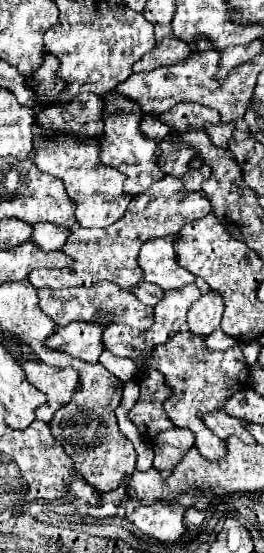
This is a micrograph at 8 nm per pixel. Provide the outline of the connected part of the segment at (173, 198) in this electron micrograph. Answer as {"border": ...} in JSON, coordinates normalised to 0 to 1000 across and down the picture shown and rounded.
{"border":[[[621,318],[614,325],[583,329],[561,347],[538,347],[500,358],[477,376],[477,387],[439,398],[417,412],[311,412],[280,409],[280,427],[265,427],[258,441],[235,448],[258,463],[280,467],[280,477],[227,485],[227,488],[144,488],[106,499],[121,517],[136,521],[258,521],[258,517],[356,517],[364,506],[417,506],[439,510],[462,524],[508,521],[523,510],[545,506],[545,492],[523,481],[523,452],[545,438],[614,430],[636,423],[667,423],[689,416],[697,405],[773,394],[803,383],[795,362],[727,347],[720,354],[689,354],[674,347],[689,333],[659,325],[659,318]]]}

